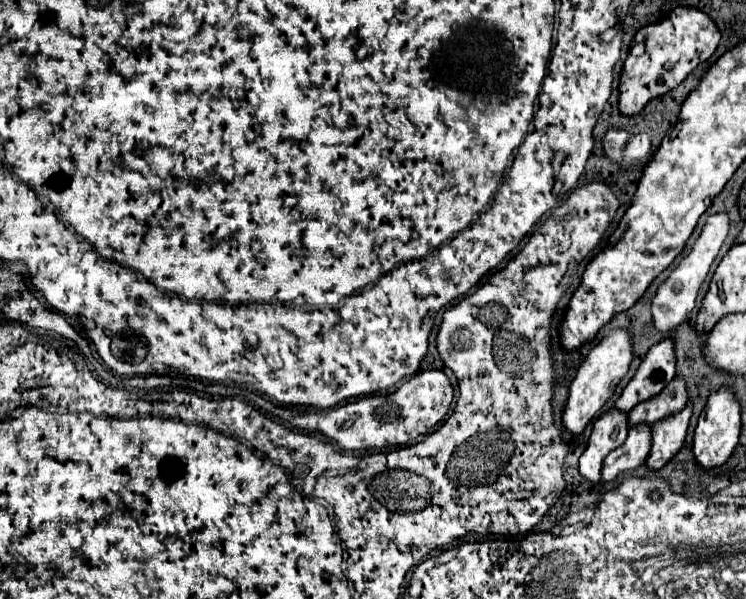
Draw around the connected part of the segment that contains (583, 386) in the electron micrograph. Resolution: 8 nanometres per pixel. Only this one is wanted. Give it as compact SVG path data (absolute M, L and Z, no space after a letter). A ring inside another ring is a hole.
M615 330L607 338L603 338L583 360L583 364L577 370L577 376L573 378L569 386L569 398L561 416L563 426L571 434L581 434L585 426L595 418L595 414L605 406L605 402L613 396L617 384L627 374L627 368L631 364L631 336L625 330Z

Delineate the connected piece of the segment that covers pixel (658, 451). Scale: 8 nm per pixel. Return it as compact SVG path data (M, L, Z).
M685 406L681 412L657 422L651 426L651 450L645 460L645 466L653 472L661 470L683 446L687 426L691 418L691 406Z

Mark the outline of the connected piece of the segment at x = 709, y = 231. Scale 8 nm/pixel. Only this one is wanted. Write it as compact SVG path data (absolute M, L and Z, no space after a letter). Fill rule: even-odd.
M715 214L715 216L709 216L707 218L707 224L701 232L701 236L697 238L697 242L693 244L691 252L679 262L677 268L673 268L673 272L669 274L669 278L659 284L657 288L657 294L653 296L651 300L651 316L653 316L653 326L663 332L663 334L669 334L671 330L675 330L681 322L687 320L687 316L691 314L693 306L695 306L695 298L697 298L697 292L709 272L709 266L713 264L721 244L725 242L727 238L727 232L729 232L729 218L727 214Z

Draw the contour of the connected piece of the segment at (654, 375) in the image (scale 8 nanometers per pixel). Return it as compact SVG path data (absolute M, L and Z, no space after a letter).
M663 340L647 352L635 376L631 378L631 382L625 386L619 400L615 402L615 408L621 412L633 410L633 406L637 406L639 402L659 394L673 378L675 378L673 342Z

